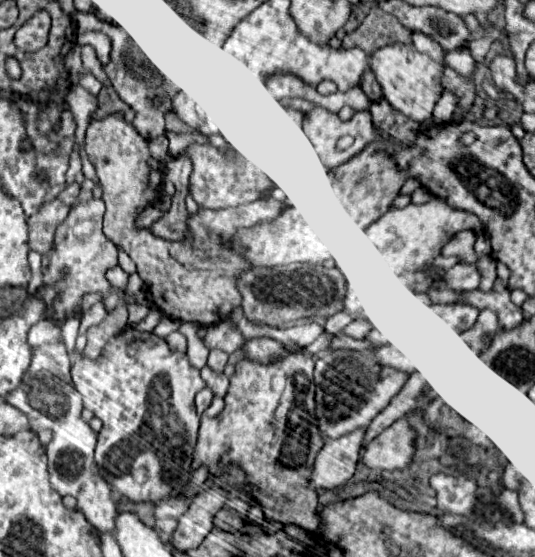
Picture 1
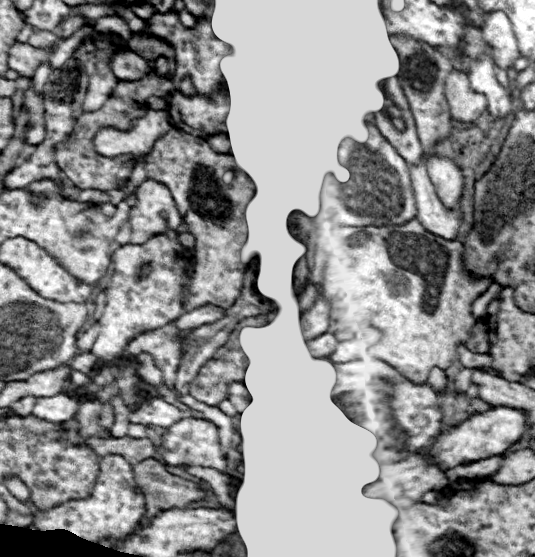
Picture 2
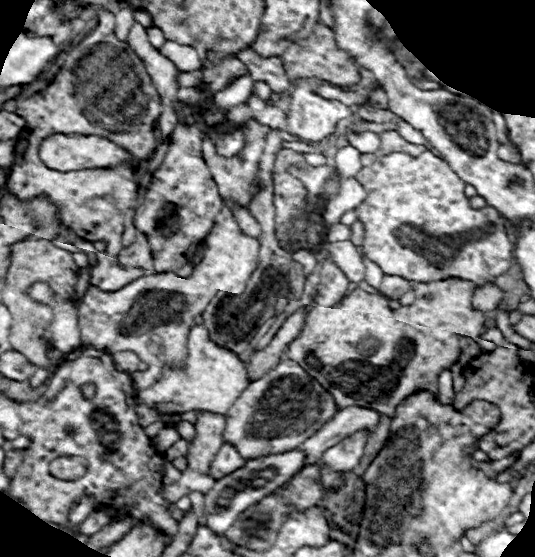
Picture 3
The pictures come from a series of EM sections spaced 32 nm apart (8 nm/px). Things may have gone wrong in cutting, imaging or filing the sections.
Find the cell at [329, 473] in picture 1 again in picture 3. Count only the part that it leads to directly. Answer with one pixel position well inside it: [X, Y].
[344, 423]

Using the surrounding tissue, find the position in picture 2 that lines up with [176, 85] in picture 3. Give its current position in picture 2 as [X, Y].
[67, 380]

